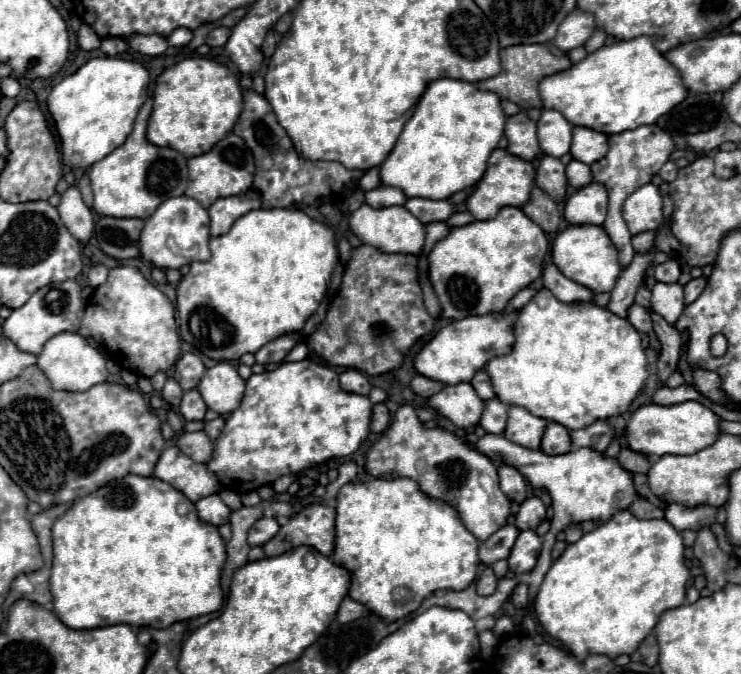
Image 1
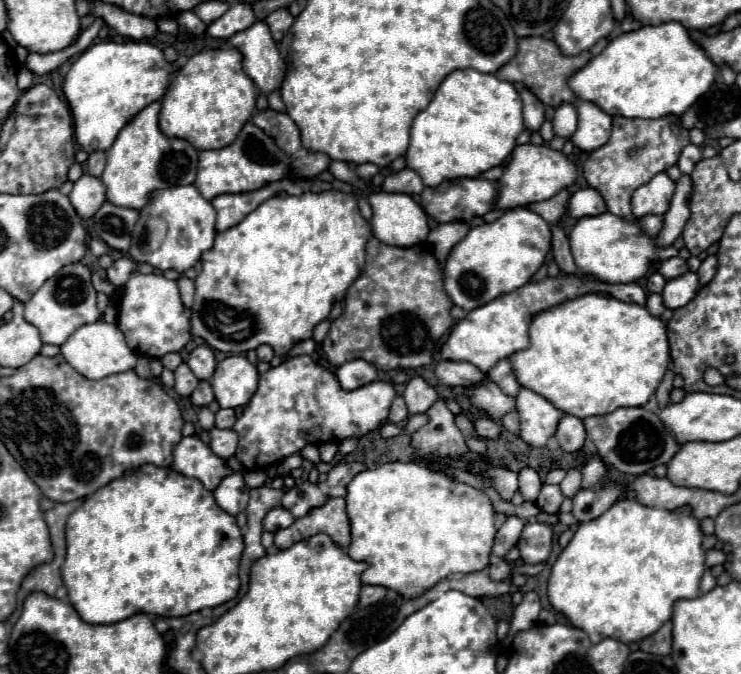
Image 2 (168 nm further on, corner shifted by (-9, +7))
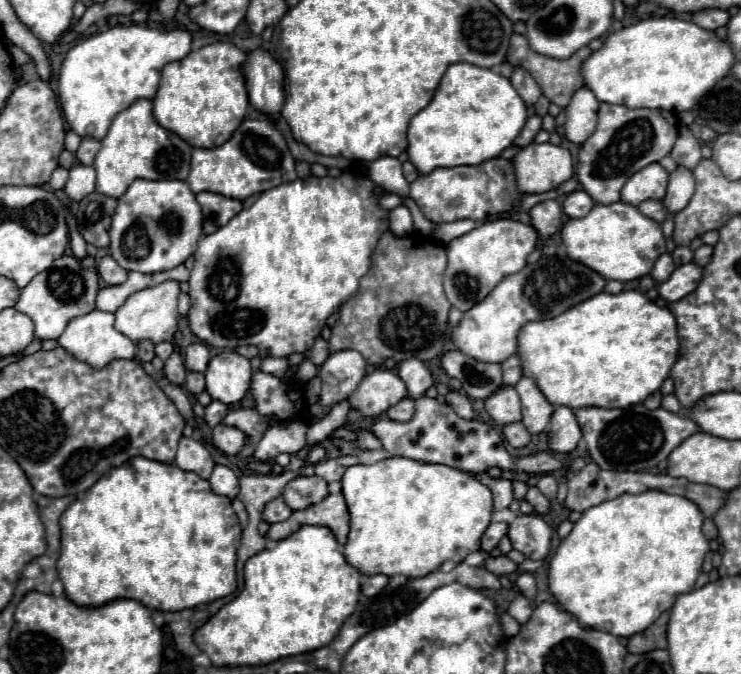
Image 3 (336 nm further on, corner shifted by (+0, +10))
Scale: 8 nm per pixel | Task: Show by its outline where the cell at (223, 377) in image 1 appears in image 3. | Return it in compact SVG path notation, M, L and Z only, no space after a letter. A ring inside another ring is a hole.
M226 350L216 354L206 370L206 392L212 400L236 404L244 398L252 382L250 360L238 352Z

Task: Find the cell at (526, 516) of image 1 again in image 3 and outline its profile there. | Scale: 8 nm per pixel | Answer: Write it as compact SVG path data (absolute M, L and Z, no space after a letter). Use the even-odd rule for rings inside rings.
M544 474L544 476L540 476L540 480L538 480L538 490L548 498L548 500L556 500L556 490L558 490L558 482L556 482L556 478L552 476L552 474Z

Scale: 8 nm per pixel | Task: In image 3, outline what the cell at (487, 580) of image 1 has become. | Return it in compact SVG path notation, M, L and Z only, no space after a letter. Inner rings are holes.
M496 556L496 558L486 558L486 568L500 576L500 574L512 574L518 570L518 566L508 558L508 556Z

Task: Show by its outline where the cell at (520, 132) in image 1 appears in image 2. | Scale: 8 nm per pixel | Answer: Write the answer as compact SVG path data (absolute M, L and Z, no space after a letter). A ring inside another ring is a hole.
M523 91L521 93L521 101L523 101L523 119L525 119L525 127L529 131L539 131L545 115L543 115L543 103L531 93L531 91Z

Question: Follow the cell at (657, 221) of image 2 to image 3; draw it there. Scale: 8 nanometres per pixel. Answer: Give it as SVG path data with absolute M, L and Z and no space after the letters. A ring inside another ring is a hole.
M646 200L638 204L638 210L642 210L642 214L646 214L648 218L654 218L656 222L664 222L668 210L662 204L662 200Z

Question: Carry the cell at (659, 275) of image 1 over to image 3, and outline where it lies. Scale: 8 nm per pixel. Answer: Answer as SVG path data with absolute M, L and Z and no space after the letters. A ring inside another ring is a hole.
M662 254L662 256L656 260L656 264L654 264L650 276L654 278L656 284L662 284L662 282L666 282L666 280L670 278L670 274L674 272L674 268L676 268L676 266L674 266L670 254Z

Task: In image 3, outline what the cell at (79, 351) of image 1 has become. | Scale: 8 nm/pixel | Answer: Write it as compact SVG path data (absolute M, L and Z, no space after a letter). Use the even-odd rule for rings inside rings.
M92 310L84 316L72 318L70 324L66 326L64 334L58 338L58 344L62 348L66 348L74 358L90 364L92 368L102 368L118 358L134 358L136 356L136 344L114 328L114 314L102 312L102 310Z

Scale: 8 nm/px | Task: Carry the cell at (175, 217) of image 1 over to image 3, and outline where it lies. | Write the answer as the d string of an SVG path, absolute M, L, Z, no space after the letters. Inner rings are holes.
M134 180L128 190L116 200L116 210L110 222L110 256L126 270L126 272L142 272L156 274L164 270L172 270L178 264L194 254L198 240L202 238L202 210L194 198L194 192L182 180ZM142 218L150 218L154 228L148 228L150 238L150 254L146 258L128 258L122 250L122 240L126 230L140 222Z

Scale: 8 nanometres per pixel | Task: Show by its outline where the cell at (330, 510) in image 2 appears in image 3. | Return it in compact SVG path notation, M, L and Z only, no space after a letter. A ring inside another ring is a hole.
M330 494L320 504L312 504L304 510L296 510L288 520L278 522L278 524L270 524L268 538L270 540L284 540L304 524L326 526L334 532L336 540L340 544L344 544L348 538L348 530L350 530L350 514L348 514L348 506L346 506L344 496Z

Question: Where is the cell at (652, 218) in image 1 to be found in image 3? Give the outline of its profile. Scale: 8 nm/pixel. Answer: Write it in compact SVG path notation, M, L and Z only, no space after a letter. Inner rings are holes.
M658 164L638 170L622 188L622 200L638 206L644 200L662 200L668 186L668 172Z

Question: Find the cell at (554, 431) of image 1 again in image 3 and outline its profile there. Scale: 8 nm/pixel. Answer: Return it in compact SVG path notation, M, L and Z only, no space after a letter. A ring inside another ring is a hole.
M558 406L552 414L550 420L550 430L548 430L548 442L552 452L572 452L576 444L582 438L582 430L576 422L574 410L568 406Z

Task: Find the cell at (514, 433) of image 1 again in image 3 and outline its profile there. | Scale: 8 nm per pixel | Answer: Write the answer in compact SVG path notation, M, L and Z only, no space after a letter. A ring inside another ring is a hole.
M524 376L522 382L514 386L522 400L522 422L528 428L530 434L540 434L546 430L546 418L550 422L550 416L554 412L554 406L544 398L540 388L536 386L536 378Z

